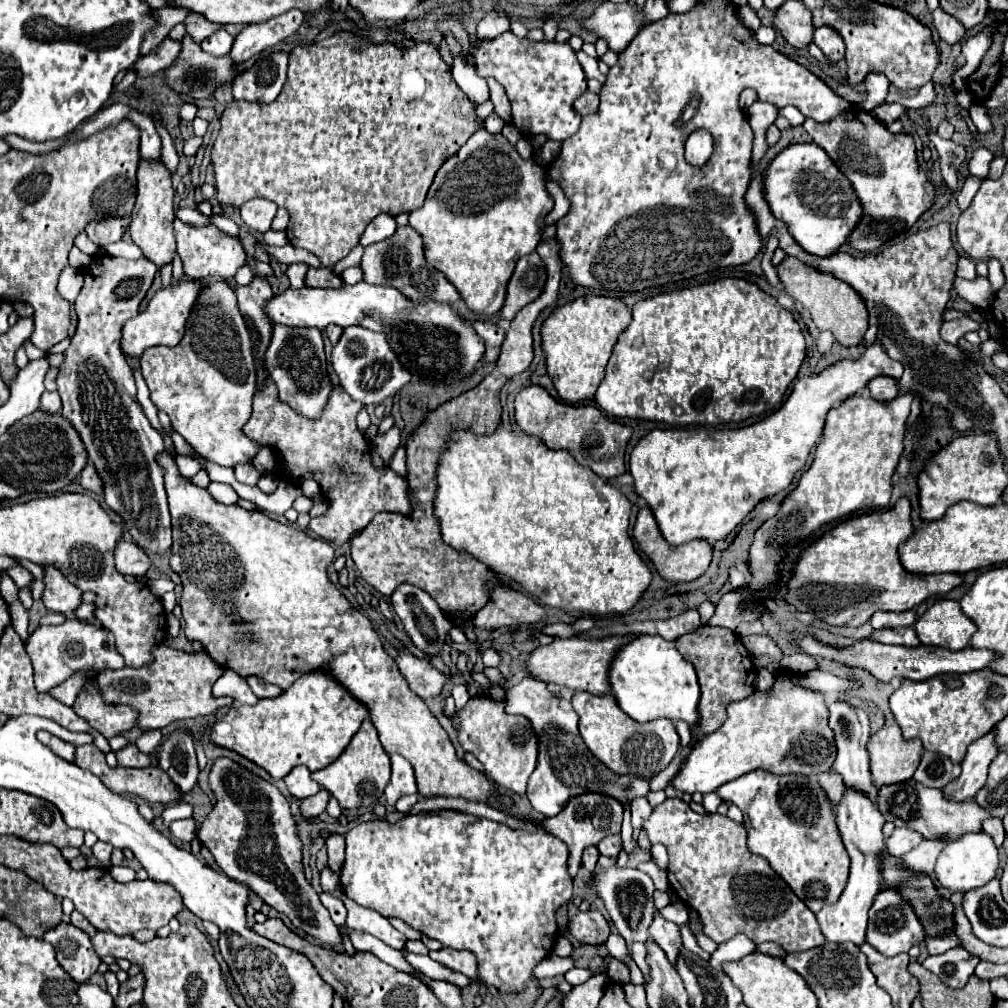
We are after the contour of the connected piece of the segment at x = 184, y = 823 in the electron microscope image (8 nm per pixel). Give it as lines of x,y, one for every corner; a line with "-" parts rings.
187,818
187,820
175,820
175,822
171,822
171,832
175,834
175,838
185,840
185,842
191,842
191,840
195,838
197,824
195,824
193,818

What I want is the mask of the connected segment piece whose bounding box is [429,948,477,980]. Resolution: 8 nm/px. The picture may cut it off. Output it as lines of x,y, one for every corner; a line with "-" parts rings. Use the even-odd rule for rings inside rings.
443,948
437,952
429,952
431,960
443,964
449,970
461,972
469,976
471,980
477,980
477,958
469,950
453,950
453,948

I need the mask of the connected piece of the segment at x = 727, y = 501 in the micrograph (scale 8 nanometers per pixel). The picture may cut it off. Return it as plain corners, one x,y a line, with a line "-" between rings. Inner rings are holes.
873,344
859,360
841,360
833,366
827,366
817,376
799,378
785,404
771,416
751,426
735,430
717,430
705,426
653,430
639,440
629,456
629,472
635,478
635,492
647,500
663,538
671,546
681,546
697,538
723,540
747,518
749,512
753,512
753,508
761,500
775,496
791,484
795,472
805,466
811,448
819,442
825,426
825,416
833,406
837,406
841,400
847,400
849,396
855,396
869,384
869,380
877,376
891,376
899,380
901,374
903,364
891,360
881,344

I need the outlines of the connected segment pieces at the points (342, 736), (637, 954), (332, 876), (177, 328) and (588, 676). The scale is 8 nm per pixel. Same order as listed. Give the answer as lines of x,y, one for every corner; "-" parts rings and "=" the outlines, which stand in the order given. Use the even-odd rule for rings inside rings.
323,672
305,674
293,682
279,698
265,698
251,708
233,704
225,718
215,720
211,742
235,750
239,756
265,768
273,778
285,778
295,766
303,764
311,772
329,766
345,750
369,710
359,704
343,686
=
635,942
633,946
631,946
631,956
633,956
633,960
637,962
637,966
641,968
641,972
643,972
643,978
645,978
645,986
647,986
647,982
649,982
649,964
645,962
645,956
647,956
647,948
645,948
645,944
641,944
641,942
=
325,868
320,874
320,884
324,892
331,892
340,885
339,874
333,872
330,868
=
173,282
167,288
161,288
153,300
149,302
149,306
139,312
135,318
127,320
123,326
123,338
121,338
121,350
123,354
131,356
131,358
139,358
147,348
151,346
177,346
181,342
183,330
185,330
185,320
191,312
191,304
195,302
195,296
199,294
199,288
203,288
203,284
199,282
=
609,636
601,640
583,640
583,638
569,638
569,640
553,640
549,646
537,646
523,662
525,672
535,680
545,684
559,684
571,690
585,690
591,694
605,694
609,692
607,684
607,664
611,664
611,656
627,642
631,636

